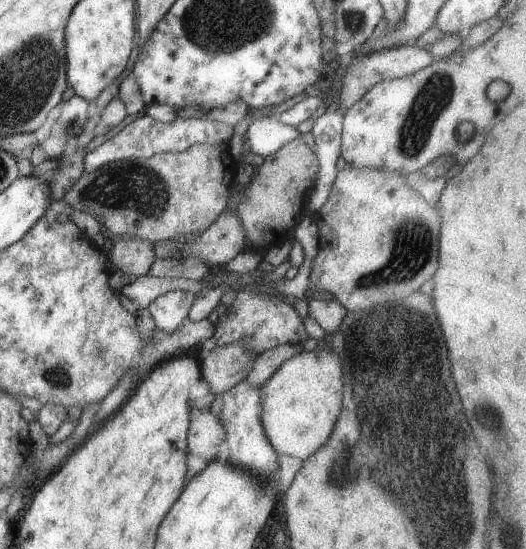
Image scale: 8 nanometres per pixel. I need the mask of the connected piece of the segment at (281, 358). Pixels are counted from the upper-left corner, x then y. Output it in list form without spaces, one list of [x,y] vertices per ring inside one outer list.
[[[287,343],[261,352],[247,373],[246,379],[249,379],[249,385],[262,387],[268,379],[273,377],[273,373],[281,367],[282,363],[303,351],[303,344]]]

